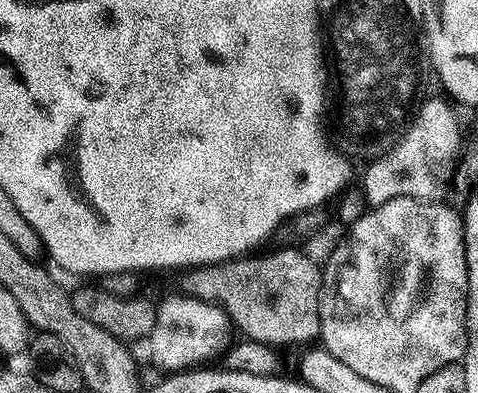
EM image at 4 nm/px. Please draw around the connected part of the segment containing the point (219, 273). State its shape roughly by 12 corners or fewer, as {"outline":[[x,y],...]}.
{"outline":[[297,248],[183,271],[248,340],[322,335],[322,268]]}

